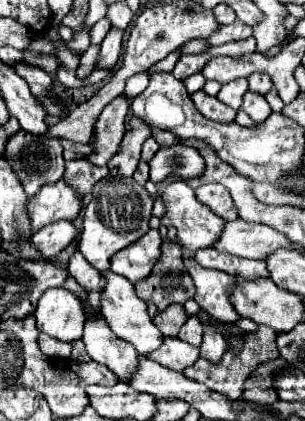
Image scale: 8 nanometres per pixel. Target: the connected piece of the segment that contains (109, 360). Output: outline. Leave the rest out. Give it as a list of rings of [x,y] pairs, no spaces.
[[[67,273],[63,287],[67,291],[71,291],[73,295],[77,295],[77,299],[83,305],[83,313],[85,313],[83,343],[87,347],[89,357],[101,365],[111,367],[111,371],[115,371],[115,375],[119,375],[119,379],[127,383],[127,375],[131,375],[131,371],[135,371],[135,363],[137,363],[135,347],[131,347],[123,339],[113,337],[113,331],[103,321],[103,317],[93,315],[93,309],[87,299],[87,291],[69,273]]]

